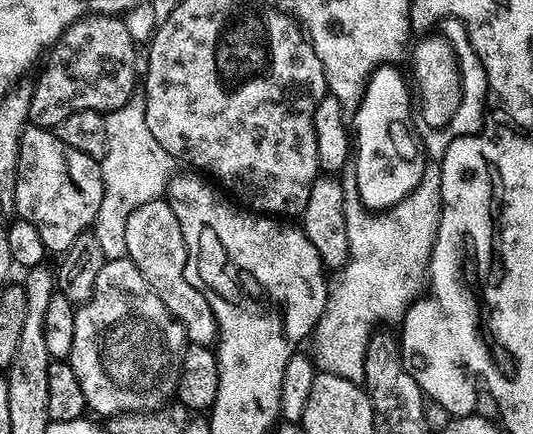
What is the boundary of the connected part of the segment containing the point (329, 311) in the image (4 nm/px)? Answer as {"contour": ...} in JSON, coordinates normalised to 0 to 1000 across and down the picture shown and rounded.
{"contour":[[[818,382],[797,385],[792,410],[784,419],[784,429],[771,442],[762,456],[741,463],[734,477],[719,484],[698,484],[687,477],[685,463],[677,461],[675,449],[670,447],[666,431],[653,429],[645,435],[645,491],[649,493],[649,530],[653,537],[653,599],[647,601],[645,615],[636,620],[634,634],[638,636],[621,657],[615,677],[615,703],[608,710],[608,719],[600,728],[600,737],[593,744],[593,758],[585,765],[582,776],[582,818],[585,827],[604,825],[606,839],[615,848],[614,855],[619,862],[634,862],[634,871],[649,871],[657,880],[675,885],[679,876],[679,850],[683,843],[683,797],[687,779],[696,774],[700,763],[711,758],[715,751],[728,751],[720,747],[737,747],[737,751],[749,749],[758,735],[758,721],[767,710],[775,707],[782,698],[780,694],[780,664],[797,661],[799,638],[803,636],[803,604],[805,592],[811,585],[811,569],[818,555],[818,541],[822,539],[822,521],[826,518],[826,389]]]}

